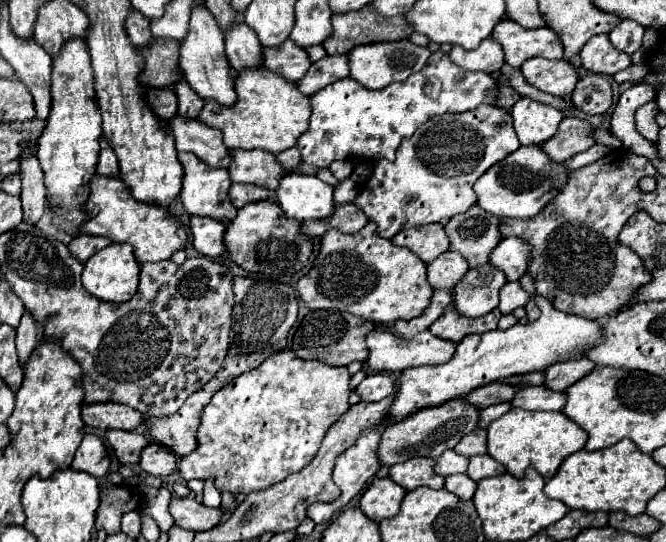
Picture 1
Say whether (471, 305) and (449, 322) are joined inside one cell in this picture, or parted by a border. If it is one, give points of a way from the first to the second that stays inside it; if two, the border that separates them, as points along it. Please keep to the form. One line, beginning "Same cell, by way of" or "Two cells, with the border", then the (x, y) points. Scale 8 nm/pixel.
Two cells, with the border (452, 303), (460, 315), (469, 318), (485, 316), (491, 310), (499, 307)

